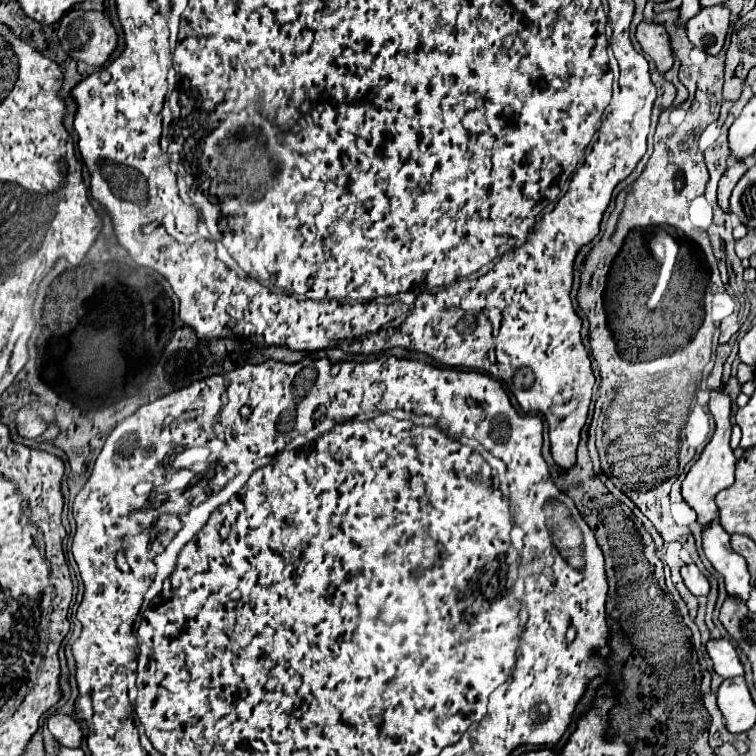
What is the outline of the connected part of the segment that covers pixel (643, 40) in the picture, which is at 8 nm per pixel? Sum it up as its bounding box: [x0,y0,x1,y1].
[635,21,673,73]

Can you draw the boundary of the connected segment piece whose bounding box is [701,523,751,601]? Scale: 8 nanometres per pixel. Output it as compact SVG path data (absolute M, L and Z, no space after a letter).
M713 523L711 527L703 527L701 539L707 559L725 579L727 593L747 601L751 591L751 575L747 571L747 563L743 563L743 557L731 551L731 535L723 531L719 523Z

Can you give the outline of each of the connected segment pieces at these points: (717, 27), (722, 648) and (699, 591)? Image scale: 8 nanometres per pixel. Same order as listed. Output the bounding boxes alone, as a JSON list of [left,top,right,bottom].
[[685,7,729,55],[707,639,743,679],[681,563,709,597]]

